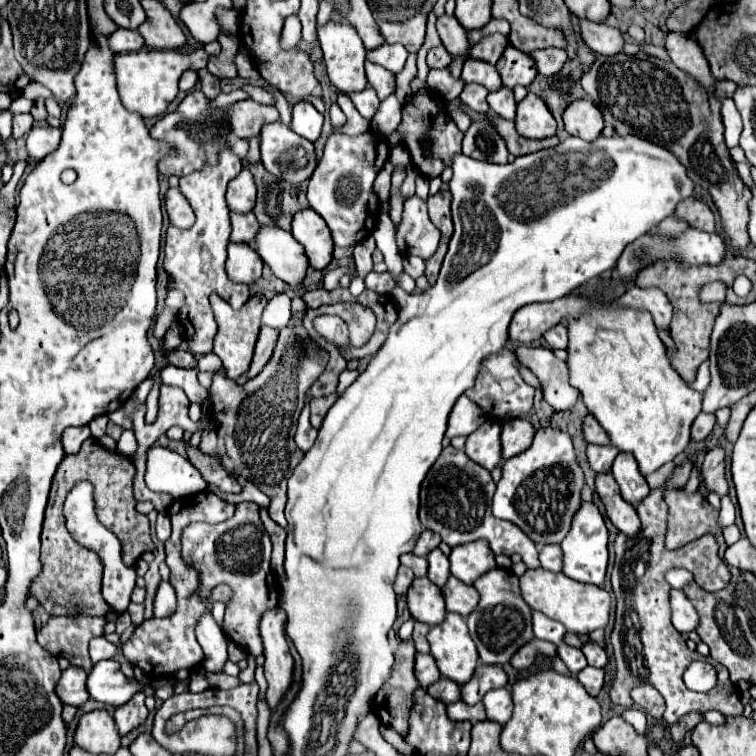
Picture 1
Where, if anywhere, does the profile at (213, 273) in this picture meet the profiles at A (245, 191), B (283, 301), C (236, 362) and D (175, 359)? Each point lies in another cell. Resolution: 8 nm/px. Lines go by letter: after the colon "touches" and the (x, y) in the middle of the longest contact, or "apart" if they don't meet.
A: touches (226, 189)
B: apart
C: touches (214, 315)
D: touches (190, 351)

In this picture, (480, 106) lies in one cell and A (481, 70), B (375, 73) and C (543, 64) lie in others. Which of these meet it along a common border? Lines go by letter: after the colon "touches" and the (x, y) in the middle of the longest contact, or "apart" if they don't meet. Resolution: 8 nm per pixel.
A: touches (478, 83)
B: apart
C: apart

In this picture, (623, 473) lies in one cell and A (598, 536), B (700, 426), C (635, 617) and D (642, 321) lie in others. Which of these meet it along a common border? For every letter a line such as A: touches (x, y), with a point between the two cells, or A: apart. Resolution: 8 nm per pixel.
A: apart
B: apart
C: touches (643, 498)
D: touches (635, 460)

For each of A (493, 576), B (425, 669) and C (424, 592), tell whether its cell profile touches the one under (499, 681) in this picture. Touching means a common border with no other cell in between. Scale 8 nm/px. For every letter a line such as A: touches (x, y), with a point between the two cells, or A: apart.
A: touches (490, 664)
B: apart
C: apart

